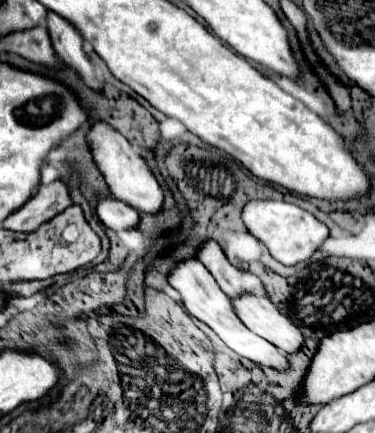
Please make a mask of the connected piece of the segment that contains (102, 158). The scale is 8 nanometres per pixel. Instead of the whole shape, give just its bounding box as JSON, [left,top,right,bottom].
[87,122,165,214]

